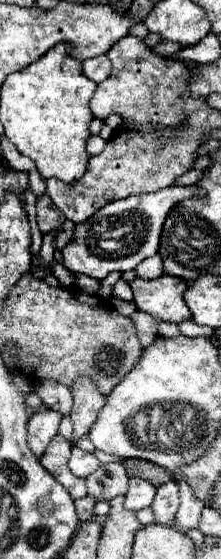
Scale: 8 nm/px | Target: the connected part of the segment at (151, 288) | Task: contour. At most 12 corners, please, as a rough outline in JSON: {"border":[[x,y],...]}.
{"border":[[168,274],[130,282],[134,304],[158,322],[192,318],[184,280]]}

